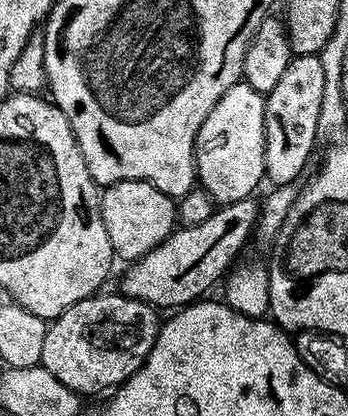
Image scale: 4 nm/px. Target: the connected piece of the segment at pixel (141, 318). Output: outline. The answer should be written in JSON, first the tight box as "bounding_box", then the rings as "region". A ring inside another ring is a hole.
{"bounding_box":[40,291,162,394],"region":[[[119,291],[97,292],[91,297],[82,299],[74,303],[62,315],[58,315],[50,322],[46,331],[46,339],[42,343],[42,359],[40,364],[58,383],[66,383],[78,394],[100,393],[103,389],[107,391],[115,390],[117,385],[121,385],[134,371],[138,371],[144,365],[145,359],[150,355],[154,347],[154,339],[158,335],[162,324],[161,318],[153,306],[147,305],[145,301],[139,301],[133,297],[125,297]]]}

